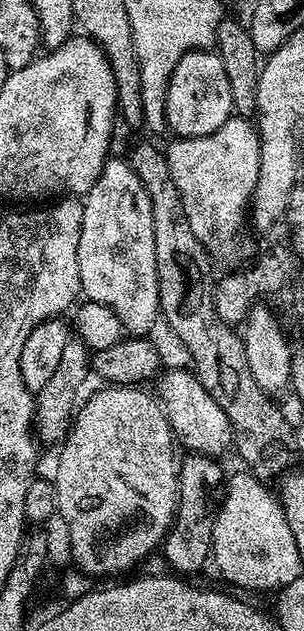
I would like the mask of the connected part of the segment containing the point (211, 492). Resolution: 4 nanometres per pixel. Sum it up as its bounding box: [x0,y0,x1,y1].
[161,455,225,575]

